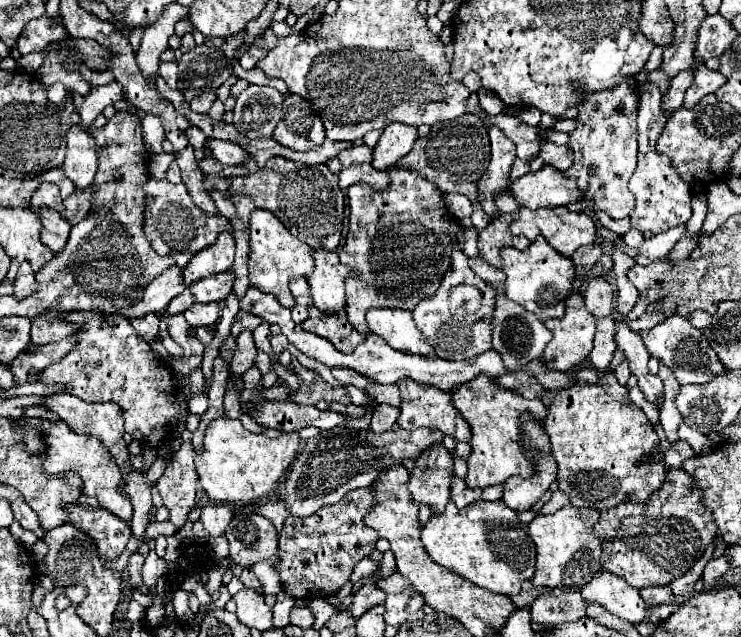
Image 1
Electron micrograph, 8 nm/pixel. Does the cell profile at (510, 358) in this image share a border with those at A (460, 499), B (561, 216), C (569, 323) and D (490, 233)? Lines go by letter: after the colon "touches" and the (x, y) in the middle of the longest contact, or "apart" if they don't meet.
A: apart
B: apart
C: touches (551, 333)
D: touches (487, 262)

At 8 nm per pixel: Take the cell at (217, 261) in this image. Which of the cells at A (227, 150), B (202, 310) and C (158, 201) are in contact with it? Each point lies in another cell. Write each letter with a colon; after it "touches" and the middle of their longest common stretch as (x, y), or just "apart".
A: apart
B: apart
C: touches (208, 245)

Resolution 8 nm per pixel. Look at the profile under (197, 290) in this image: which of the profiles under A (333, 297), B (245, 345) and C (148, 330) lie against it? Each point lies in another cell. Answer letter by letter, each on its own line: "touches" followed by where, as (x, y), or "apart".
A: apart
B: apart
C: apart

